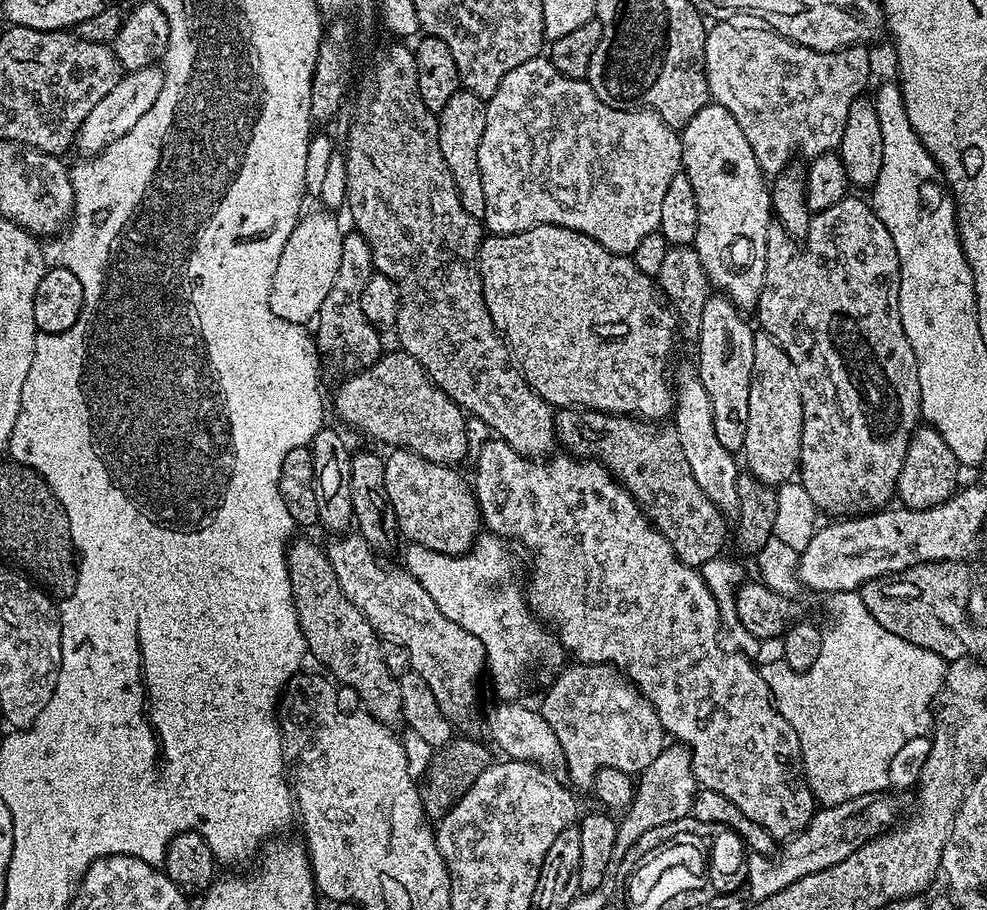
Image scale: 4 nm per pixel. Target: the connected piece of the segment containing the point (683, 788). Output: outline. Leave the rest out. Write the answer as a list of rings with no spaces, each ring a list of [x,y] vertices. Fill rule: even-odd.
[[[679,742],[669,743],[646,766],[646,770],[639,773],[635,781],[635,794],[631,806],[623,813],[617,823],[614,842],[616,859],[623,859],[634,844],[648,830],[656,826],[669,824],[691,815],[694,798],[698,791],[696,775],[692,769],[692,756],[688,749]]]

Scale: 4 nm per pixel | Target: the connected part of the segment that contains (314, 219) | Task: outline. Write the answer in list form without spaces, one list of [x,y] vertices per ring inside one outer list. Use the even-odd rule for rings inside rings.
[[[319,211],[309,216],[308,213],[301,215],[296,221],[286,246],[282,246],[278,270],[274,270],[274,282],[270,286],[270,310],[274,310],[274,314],[286,322],[307,325],[315,321],[322,302],[326,302],[326,294],[330,294],[330,286],[334,286],[334,278],[338,278],[346,232],[340,229],[331,211]]]

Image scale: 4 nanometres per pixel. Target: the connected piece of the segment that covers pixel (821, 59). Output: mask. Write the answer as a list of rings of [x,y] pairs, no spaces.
[[[721,20],[708,28],[706,38],[704,69],[708,95],[715,103],[726,106],[730,114],[734,114],[765,177],[775,178],[793,158],[811,158],[839,149],[842,130],[846,130],[846,114],[850,114],[853,102],[861,99],[863,92],[860,91],[867,86],[868,75],[872,72],[868,51],[867,47],[853,46],[840,48],[837,52],[819,52],[785,40],[767,26]]]

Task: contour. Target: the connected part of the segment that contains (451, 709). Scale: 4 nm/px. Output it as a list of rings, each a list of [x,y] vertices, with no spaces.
[[[340,534],[333,540],[326,551],[346,598],[363,610],[381,637],[403,644],[411,671],[417,672],[433,691],[445,718],[457,725],[466,723],[476,708],[480,675],[486,672],[482,642],[470,630],[462,630],[458,622],[450,622],[407,568],[387,564],[387,559],[373,552],[359,534]]]

